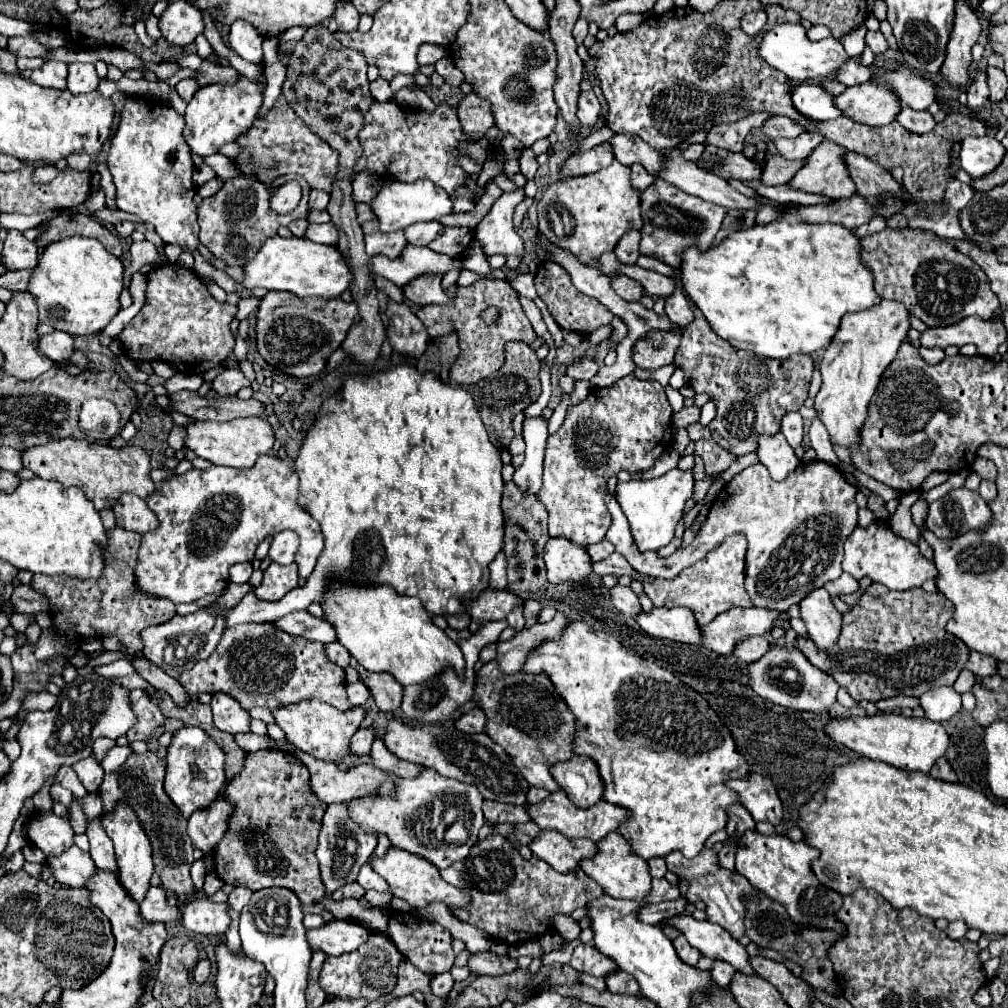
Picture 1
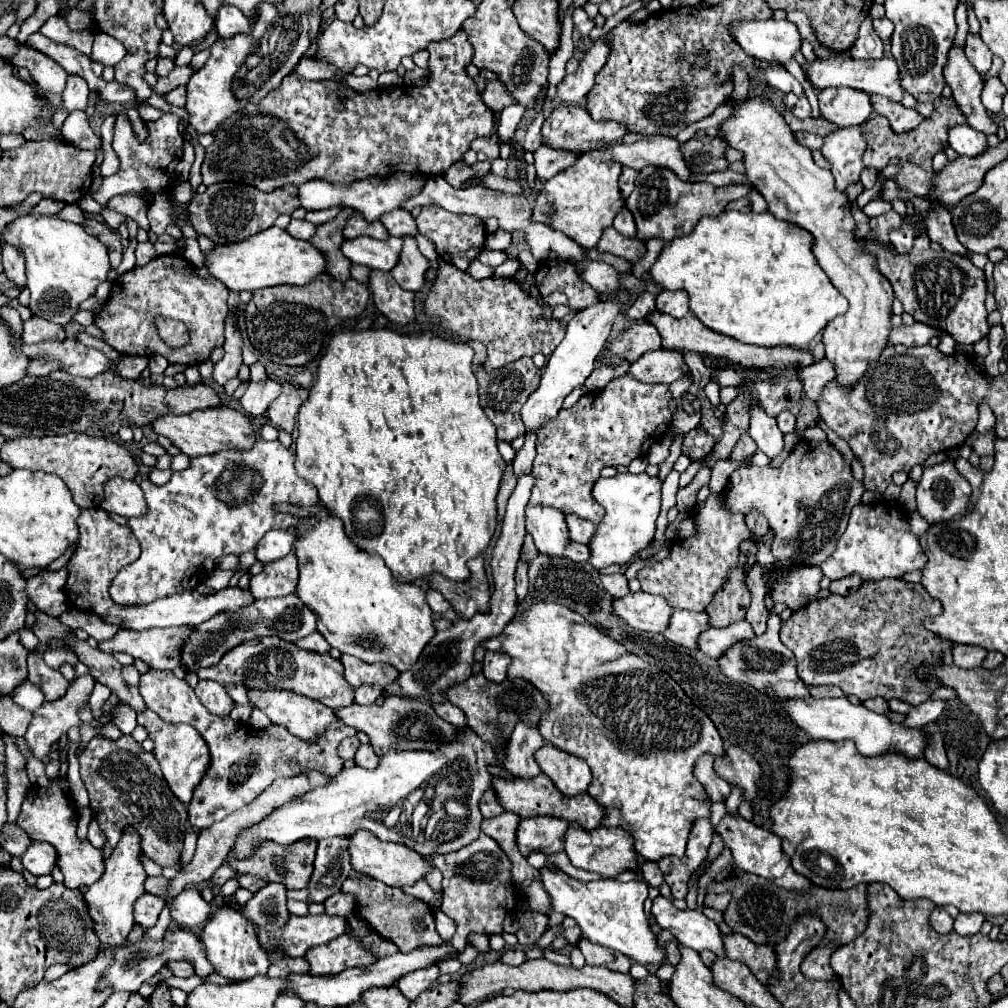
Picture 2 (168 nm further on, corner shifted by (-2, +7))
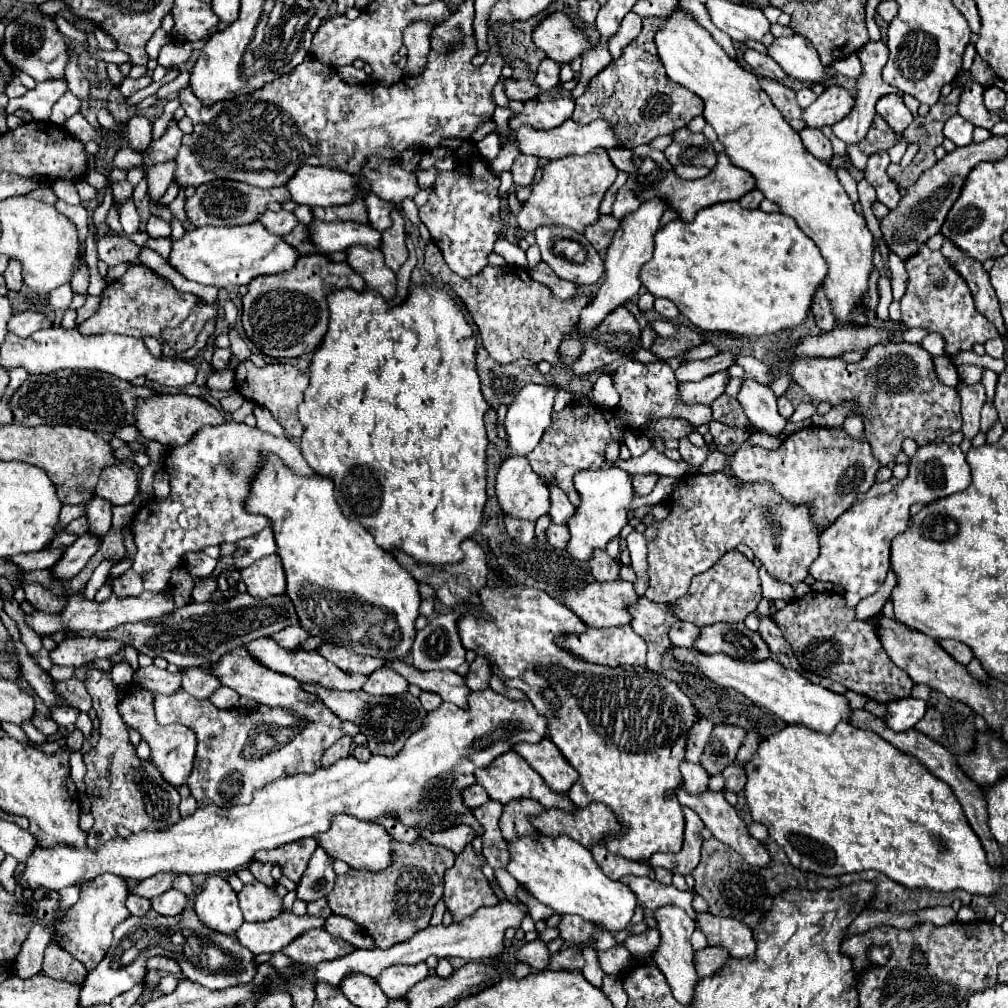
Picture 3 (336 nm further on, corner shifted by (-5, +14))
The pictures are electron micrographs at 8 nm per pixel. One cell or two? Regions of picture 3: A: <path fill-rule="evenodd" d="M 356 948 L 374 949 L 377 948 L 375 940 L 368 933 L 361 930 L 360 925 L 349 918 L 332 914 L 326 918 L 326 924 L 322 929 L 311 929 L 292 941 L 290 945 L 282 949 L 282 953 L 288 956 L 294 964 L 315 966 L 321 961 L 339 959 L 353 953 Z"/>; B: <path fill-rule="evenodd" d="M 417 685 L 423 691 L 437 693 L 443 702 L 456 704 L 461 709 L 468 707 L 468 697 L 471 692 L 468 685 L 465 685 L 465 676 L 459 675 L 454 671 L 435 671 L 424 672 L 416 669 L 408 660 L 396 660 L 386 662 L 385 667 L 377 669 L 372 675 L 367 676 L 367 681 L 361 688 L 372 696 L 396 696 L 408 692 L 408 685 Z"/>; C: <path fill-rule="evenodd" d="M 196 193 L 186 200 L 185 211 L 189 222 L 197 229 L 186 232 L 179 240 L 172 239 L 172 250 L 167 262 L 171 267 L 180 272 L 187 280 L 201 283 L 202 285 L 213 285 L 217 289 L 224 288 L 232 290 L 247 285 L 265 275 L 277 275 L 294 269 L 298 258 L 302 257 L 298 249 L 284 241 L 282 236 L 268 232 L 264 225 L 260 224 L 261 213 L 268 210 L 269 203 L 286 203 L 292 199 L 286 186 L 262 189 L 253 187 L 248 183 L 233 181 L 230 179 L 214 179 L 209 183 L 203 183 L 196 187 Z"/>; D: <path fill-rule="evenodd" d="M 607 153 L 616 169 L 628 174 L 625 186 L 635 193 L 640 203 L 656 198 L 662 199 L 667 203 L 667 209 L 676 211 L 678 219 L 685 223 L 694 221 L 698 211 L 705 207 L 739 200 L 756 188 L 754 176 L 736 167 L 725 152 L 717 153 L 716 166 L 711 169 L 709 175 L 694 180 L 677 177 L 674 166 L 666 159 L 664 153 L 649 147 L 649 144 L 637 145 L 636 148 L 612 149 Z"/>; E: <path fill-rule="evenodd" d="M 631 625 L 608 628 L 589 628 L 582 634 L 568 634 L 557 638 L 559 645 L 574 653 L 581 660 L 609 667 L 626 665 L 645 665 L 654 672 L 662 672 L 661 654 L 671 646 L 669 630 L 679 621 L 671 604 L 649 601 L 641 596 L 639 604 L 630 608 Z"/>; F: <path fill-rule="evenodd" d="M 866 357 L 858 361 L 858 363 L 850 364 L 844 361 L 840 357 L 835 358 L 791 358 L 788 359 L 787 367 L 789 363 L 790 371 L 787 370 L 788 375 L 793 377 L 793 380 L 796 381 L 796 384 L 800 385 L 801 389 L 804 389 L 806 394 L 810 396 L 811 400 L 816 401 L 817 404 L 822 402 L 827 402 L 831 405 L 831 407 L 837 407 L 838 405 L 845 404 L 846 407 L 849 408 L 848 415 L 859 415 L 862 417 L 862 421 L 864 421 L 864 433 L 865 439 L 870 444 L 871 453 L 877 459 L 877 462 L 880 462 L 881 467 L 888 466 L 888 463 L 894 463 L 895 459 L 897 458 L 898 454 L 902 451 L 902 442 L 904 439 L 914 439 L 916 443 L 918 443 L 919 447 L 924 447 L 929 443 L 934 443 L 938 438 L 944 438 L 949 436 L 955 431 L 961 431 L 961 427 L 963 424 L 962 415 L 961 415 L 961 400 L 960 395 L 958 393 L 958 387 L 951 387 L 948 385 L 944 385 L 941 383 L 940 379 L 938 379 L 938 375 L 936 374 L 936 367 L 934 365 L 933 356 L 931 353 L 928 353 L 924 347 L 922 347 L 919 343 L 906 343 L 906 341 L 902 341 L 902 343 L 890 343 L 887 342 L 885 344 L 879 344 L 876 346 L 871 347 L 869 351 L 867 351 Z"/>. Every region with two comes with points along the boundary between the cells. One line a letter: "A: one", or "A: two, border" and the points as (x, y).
A: two, border (322, 928), (325, 928), (331, 934), (343, 938), (356, 947)
B: two, border (385, 667), (395, 670), (409, 683)
C: two, border (257, 221), (233, 226), (215, 226), (210, 224), (197, 228)
D: one
E: two, border (631, 625), (631, 628), (646, 643), (645, 664)
F: one

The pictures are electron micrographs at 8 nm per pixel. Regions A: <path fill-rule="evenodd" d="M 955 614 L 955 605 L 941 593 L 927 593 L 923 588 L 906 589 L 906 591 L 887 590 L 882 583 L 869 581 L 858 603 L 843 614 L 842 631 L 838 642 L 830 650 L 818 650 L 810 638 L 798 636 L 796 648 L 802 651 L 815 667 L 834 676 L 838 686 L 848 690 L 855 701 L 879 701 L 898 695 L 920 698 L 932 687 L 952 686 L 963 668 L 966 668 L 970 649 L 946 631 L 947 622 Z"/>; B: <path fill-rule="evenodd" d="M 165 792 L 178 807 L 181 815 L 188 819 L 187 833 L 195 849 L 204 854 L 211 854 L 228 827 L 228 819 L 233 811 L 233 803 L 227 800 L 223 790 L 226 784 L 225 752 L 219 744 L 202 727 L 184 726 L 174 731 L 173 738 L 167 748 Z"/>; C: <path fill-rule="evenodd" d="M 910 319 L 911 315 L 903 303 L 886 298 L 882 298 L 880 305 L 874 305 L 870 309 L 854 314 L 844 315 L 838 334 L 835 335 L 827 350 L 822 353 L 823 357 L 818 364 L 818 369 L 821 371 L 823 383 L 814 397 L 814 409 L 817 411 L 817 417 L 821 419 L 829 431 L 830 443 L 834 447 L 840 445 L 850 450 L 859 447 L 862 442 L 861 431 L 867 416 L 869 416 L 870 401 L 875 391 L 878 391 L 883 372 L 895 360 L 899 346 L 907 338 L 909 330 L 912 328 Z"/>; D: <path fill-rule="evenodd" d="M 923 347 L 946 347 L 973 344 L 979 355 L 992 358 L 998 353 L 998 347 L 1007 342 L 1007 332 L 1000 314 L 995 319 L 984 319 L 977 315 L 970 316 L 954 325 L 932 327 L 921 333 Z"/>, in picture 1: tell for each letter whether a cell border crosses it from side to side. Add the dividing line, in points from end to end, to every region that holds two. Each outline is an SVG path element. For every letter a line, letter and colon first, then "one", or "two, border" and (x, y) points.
A: one
B: two, border (222, 790), (220, 795), (208, 806), (197, 810), (188, 819)
C: one
D: one

